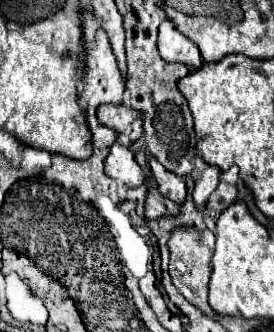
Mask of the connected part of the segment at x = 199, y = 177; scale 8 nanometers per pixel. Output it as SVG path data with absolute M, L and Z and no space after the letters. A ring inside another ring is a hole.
M197 155L195 169L193 169L193 181L195 181L195 189L193 189L195 205L203 207L219 183L219 167L209 165L207 161L203 161L201 155Z

